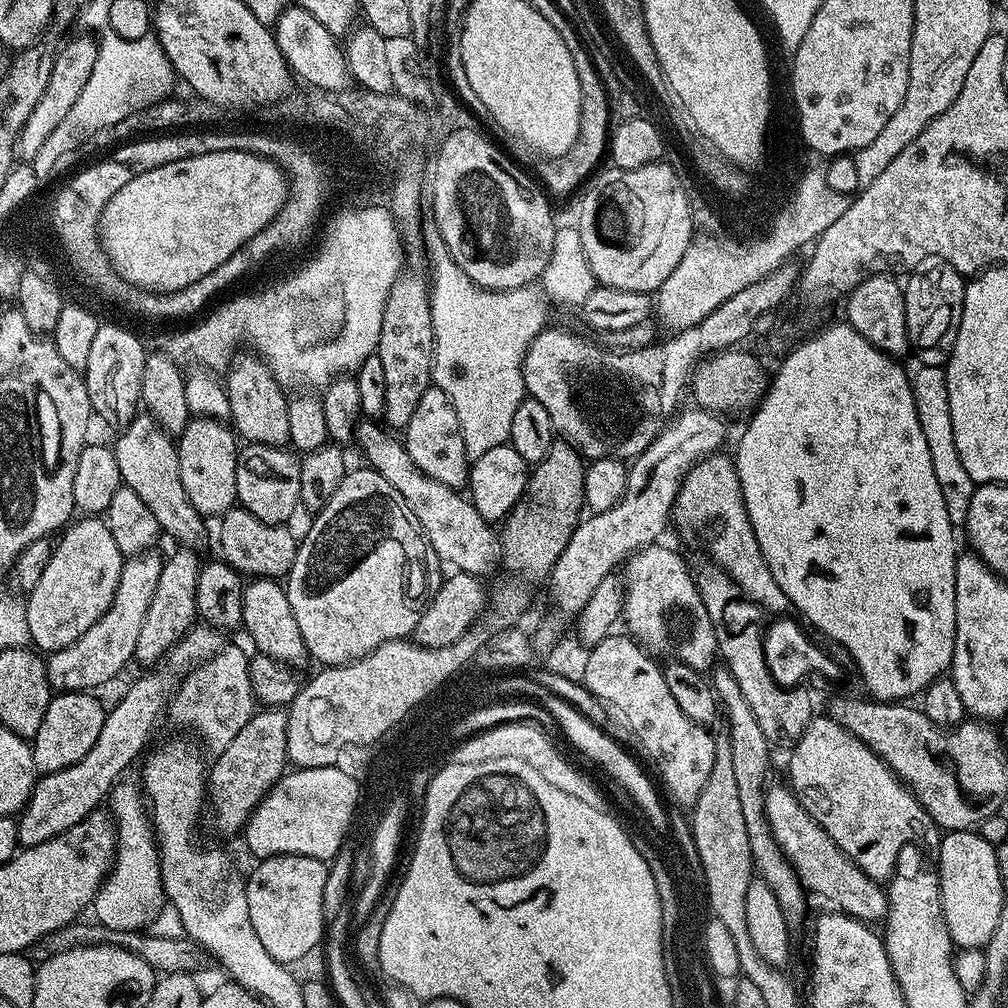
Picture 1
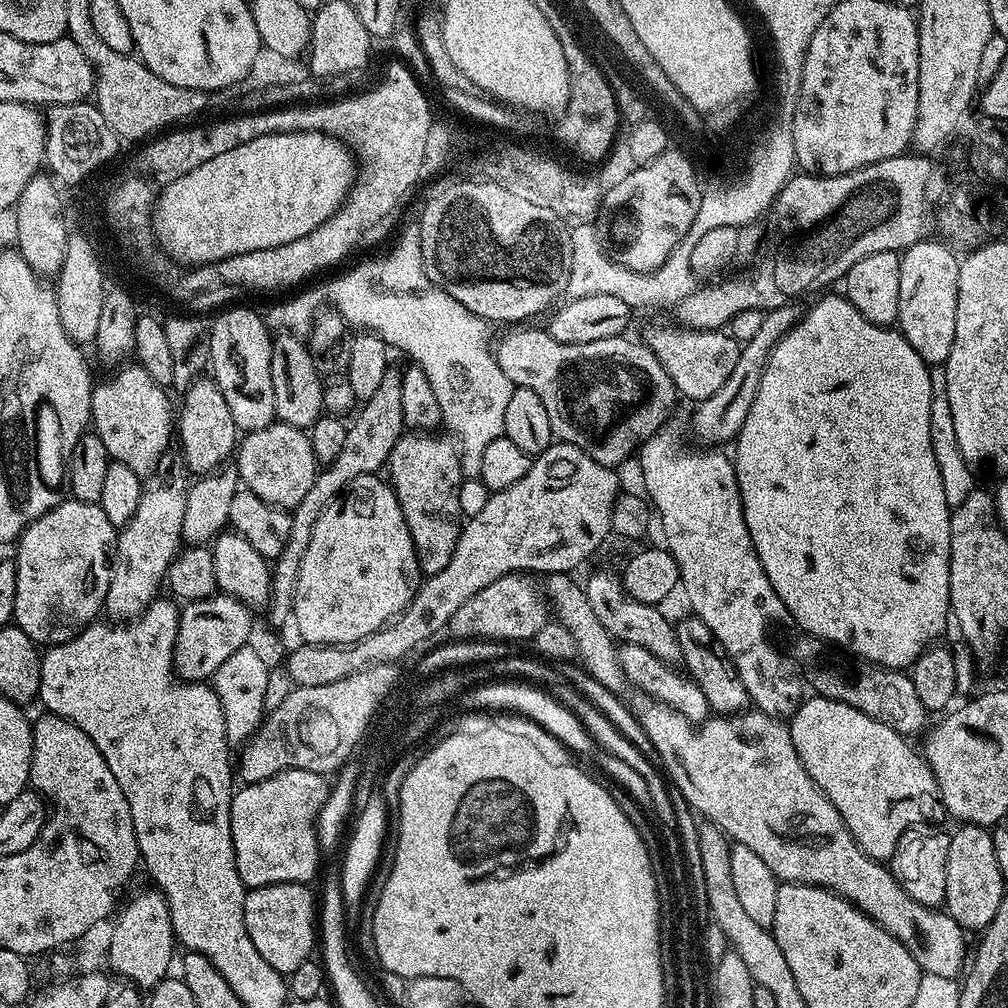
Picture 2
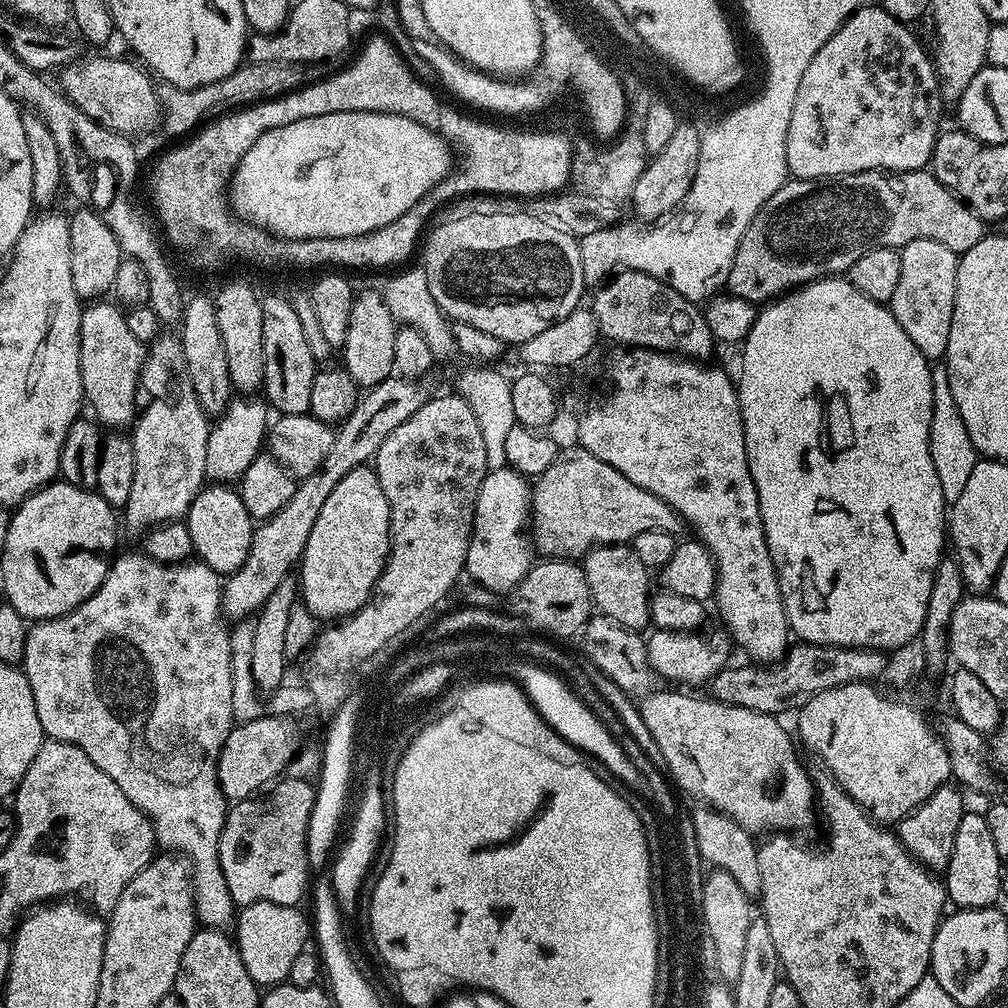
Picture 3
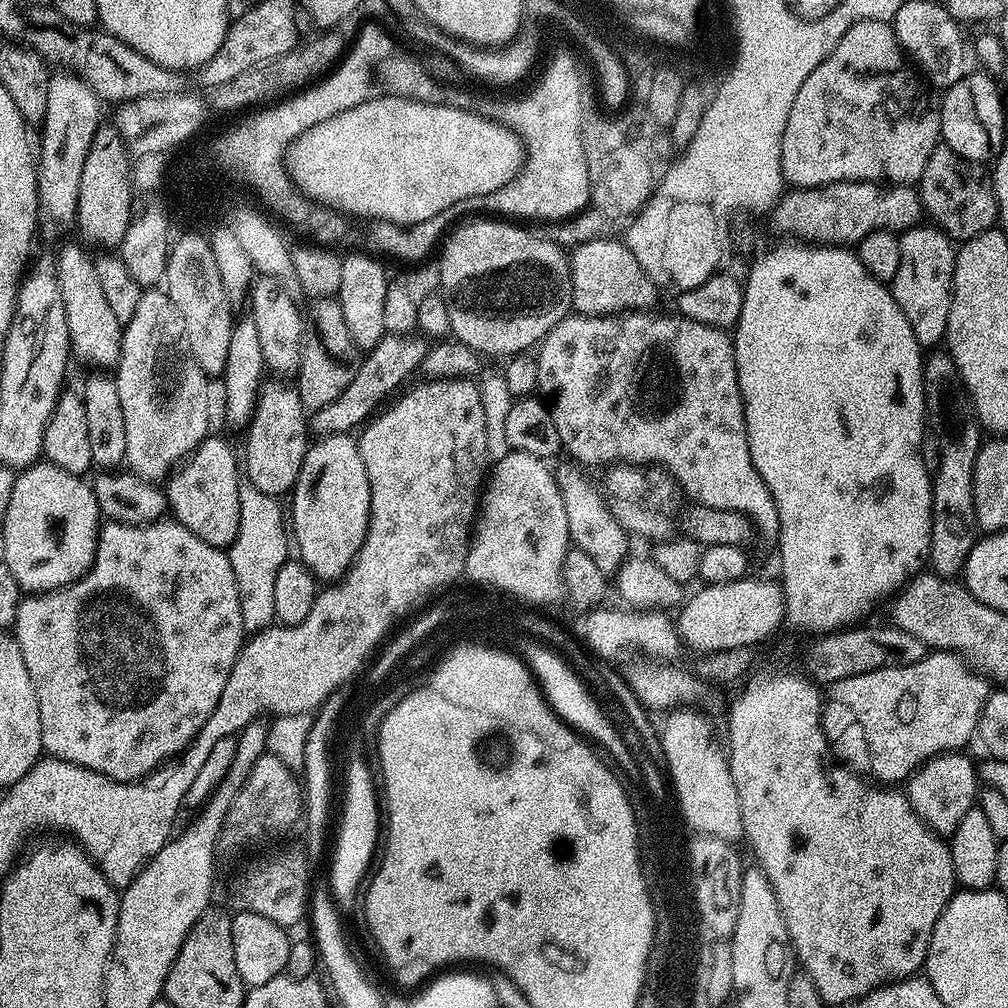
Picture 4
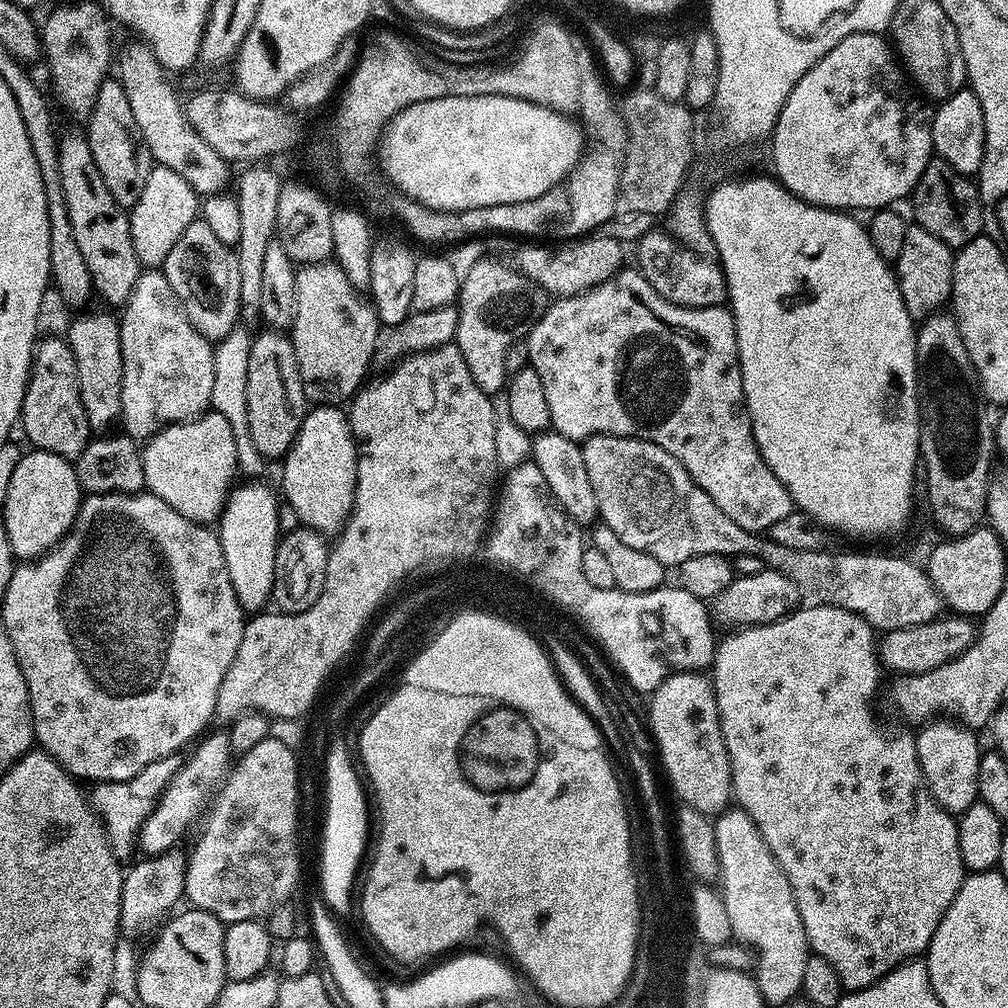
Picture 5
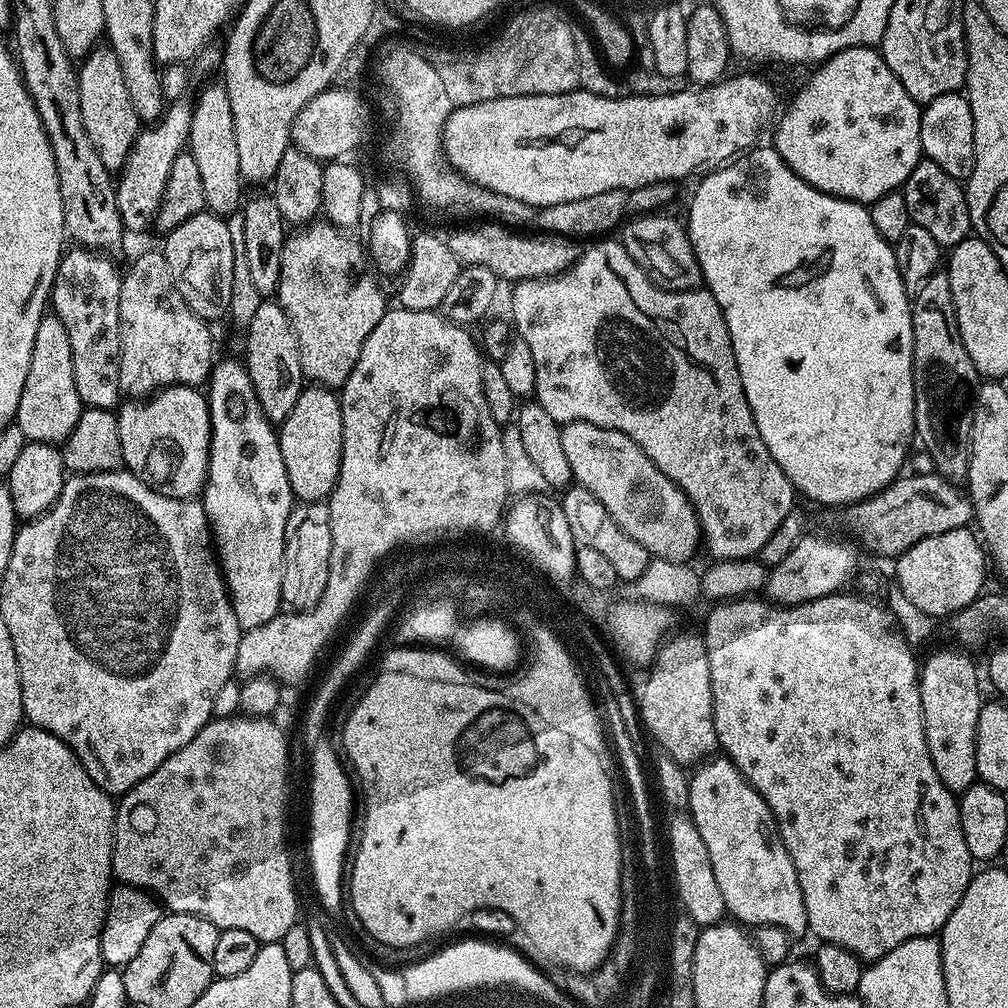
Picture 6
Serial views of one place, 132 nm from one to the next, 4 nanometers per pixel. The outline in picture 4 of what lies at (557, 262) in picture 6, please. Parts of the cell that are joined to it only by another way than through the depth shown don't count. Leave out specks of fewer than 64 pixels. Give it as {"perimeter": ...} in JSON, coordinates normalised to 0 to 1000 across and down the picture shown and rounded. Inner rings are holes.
{"perimeter":[[[598,236],[568,245],[563,263],[567,277],[567,304],[576,313],[605,313],[617,310],[637,310],[652,305],[656,287],[633,264],[618,237]]]}

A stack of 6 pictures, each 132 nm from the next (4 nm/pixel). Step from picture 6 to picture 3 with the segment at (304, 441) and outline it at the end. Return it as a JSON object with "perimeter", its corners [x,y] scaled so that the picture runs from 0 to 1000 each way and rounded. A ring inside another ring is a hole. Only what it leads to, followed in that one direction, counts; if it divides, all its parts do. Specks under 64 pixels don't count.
{"perimeter":[[[365,462],[349,464],[347,470],[327,486],[327,494],[323,494],[323,498],[319,498],[319,506],[315,506],[312,526],[308,526],[308,534],[296,561],[297,594],[317,617],[332,617],[349,610],[367,593],[375,573],[381,568],[381,559],[388,544],[387,498],[383,498],[383,490],[379,490],[372,467]]]}

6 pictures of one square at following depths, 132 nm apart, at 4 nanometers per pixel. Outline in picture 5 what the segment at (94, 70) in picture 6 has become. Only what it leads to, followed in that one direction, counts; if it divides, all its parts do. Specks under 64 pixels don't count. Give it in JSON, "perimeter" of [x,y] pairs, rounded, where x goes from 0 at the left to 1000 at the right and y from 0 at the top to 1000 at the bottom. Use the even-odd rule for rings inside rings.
{"perimeter":[[[104,77],[101,81],[95,104],[91,106],[91,114],[85,120],[85,134],[97,165],[97,173],[101,173],[101,181],[105,181],[105,188],[113,192],[115,202],[130,208],[133,200],[141,196],[141,185],[145,185],[145,177],[152,169],[153,160],[138,131],[125,89],[118,78]]]}

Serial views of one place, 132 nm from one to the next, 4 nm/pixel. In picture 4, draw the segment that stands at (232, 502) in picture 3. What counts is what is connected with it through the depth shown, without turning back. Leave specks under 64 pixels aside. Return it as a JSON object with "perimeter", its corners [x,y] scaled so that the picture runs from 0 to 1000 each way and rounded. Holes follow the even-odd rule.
{"perimeter":[[[214,431],[207,432],[205,437],[195,442],[194,447],[167,473],[165,477],[165,491],[170,511],[185,522],[200,538],[208,538],[213,544],[227,545],[236,530],[236,490],[240,479],[240,464],[236,459],[236,452],[230,449],[230,444]]]}

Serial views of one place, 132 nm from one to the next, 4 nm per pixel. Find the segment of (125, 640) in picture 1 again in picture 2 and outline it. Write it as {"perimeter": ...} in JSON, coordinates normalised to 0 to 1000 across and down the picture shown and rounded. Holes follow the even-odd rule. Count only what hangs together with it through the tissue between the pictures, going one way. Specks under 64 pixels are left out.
{"perimeter":[[[163,480],[160,484],[144,483],[139,489],[137,506],[133,506],[133,514],[129,514],[118,525],[115,539],[111,545],[109,581],[103,594],[102,606],[108,607],[110,614],[115,617],[126,617],[134,611],[139,611],[156,594],[155,587],[164,578],[167,570],[167,562],[175,549],[181,543],[179,531],[181,530],[181,510],[185,510],[185,494],[187,493],[184,481]]]}

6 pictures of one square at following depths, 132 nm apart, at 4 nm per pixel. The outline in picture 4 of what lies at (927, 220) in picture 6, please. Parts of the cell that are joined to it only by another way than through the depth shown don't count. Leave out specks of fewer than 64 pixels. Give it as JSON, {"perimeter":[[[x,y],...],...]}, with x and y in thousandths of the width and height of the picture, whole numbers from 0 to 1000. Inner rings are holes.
{"perimeter":[[[930,145],[923,157],[919,157],[919,169],[915,169],[911,180],[913,204],[918,211],[925,213],[924,221],[941,236],[955,240],[970,232],[979,230],[990,218],[988,191],[979,182],[972,179],[959,179],[956,176],[954,160],[940,147]]]}

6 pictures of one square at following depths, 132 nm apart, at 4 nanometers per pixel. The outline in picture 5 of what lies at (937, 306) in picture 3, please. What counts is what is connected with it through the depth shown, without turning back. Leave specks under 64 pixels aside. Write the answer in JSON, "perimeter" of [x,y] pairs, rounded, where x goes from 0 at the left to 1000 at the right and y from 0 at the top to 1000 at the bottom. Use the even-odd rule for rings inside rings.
{"perimeter":[[[903,224],[899,228],[895,252],[887,260],[887,269],[895,300],[906,318],[918,317],[923,311],[934,309],[943,299],[945,268],[946,247],[938,244],[938,240],[912,224]]]}

